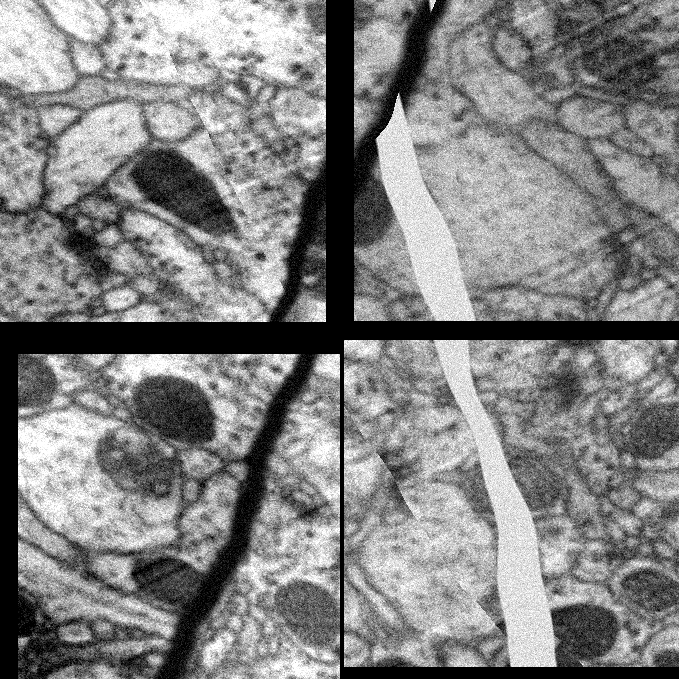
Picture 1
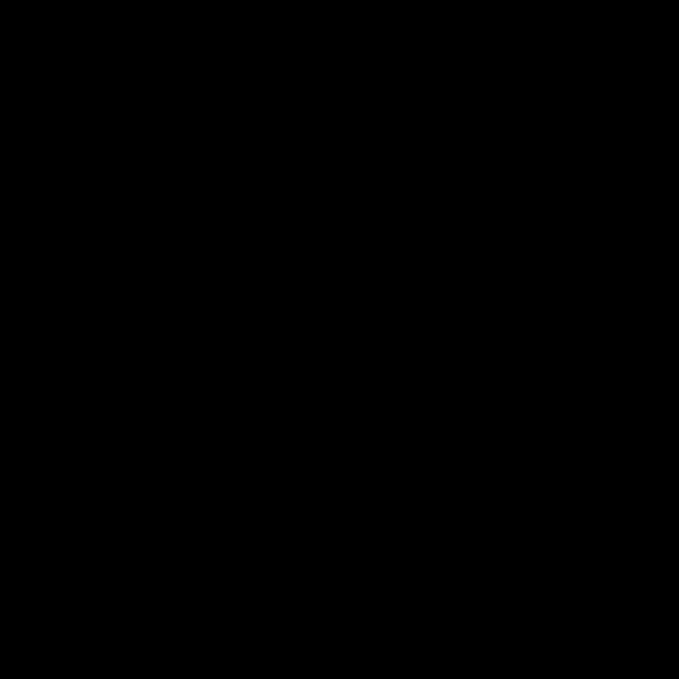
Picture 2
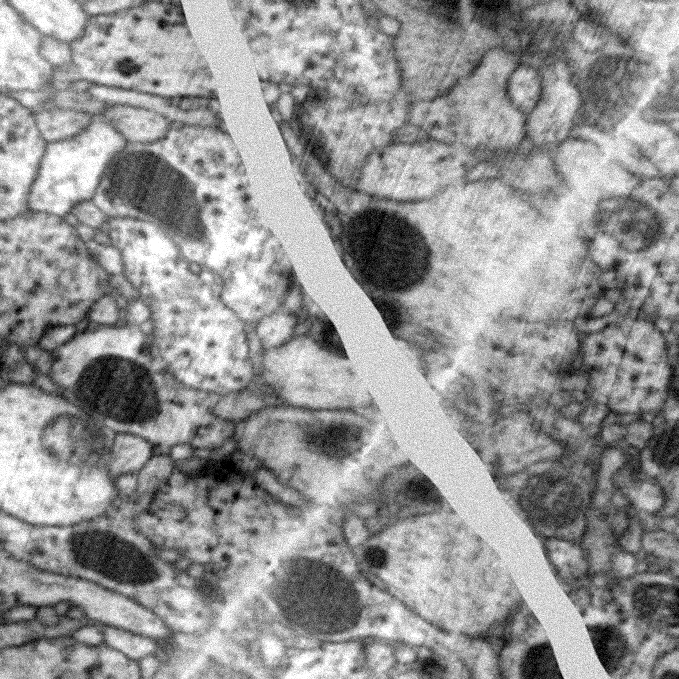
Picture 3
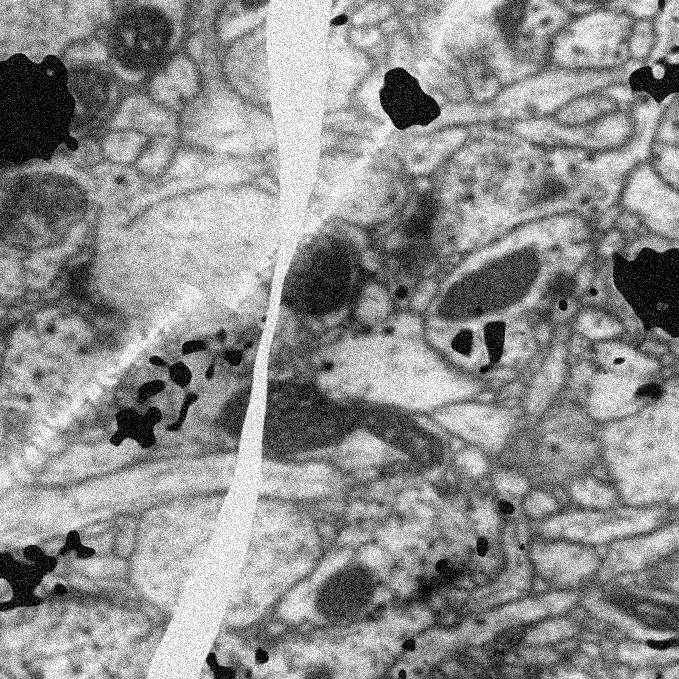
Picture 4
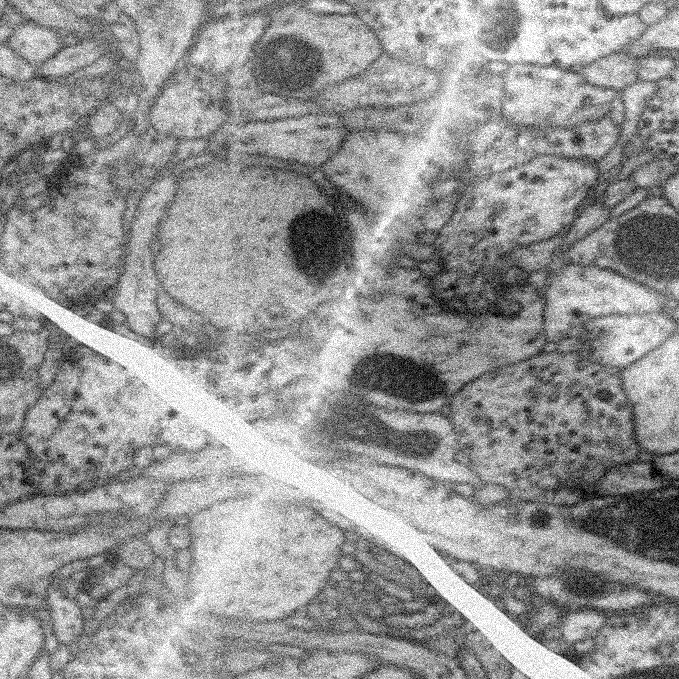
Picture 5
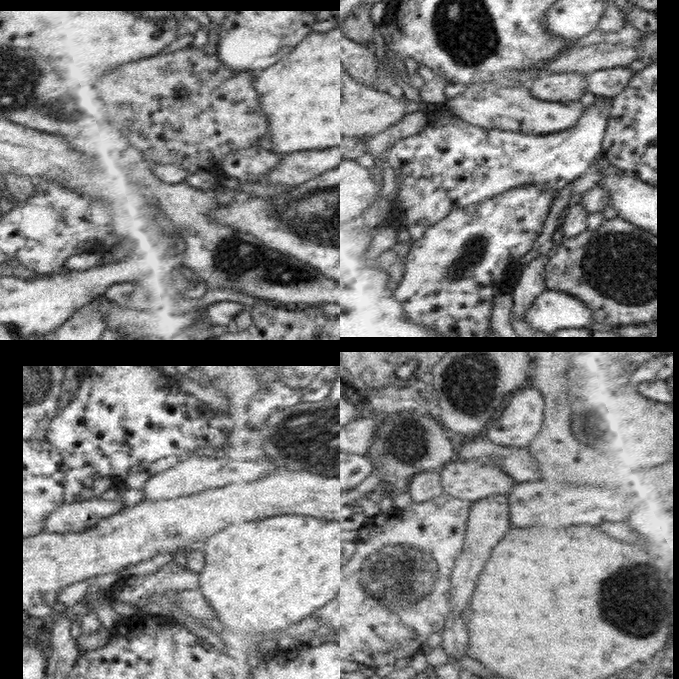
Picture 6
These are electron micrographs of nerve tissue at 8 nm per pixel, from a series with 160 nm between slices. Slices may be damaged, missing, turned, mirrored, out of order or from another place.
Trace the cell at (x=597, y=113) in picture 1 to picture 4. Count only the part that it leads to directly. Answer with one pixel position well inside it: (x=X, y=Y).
(x=124, y=147)

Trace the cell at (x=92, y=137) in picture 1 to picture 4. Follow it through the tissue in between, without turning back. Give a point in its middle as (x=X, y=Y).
(x=665, y=211)

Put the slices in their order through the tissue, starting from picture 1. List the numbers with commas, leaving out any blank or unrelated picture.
1, 3, 4, 6, 5

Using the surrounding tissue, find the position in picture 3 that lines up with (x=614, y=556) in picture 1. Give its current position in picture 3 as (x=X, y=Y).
(x=633, y=570)

